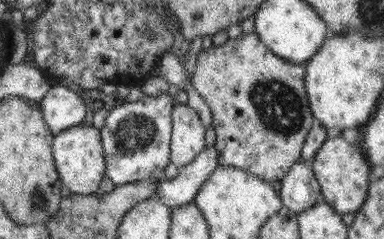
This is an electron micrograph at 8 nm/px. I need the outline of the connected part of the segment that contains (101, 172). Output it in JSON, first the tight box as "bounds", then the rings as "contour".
{"bounds":[52,125,106,195],"contour":[[[79,125],[61,131],[52,142],[53,159],[62,186],[79,195],[99,193],[106,171],[100,130],[93,125]]]}

